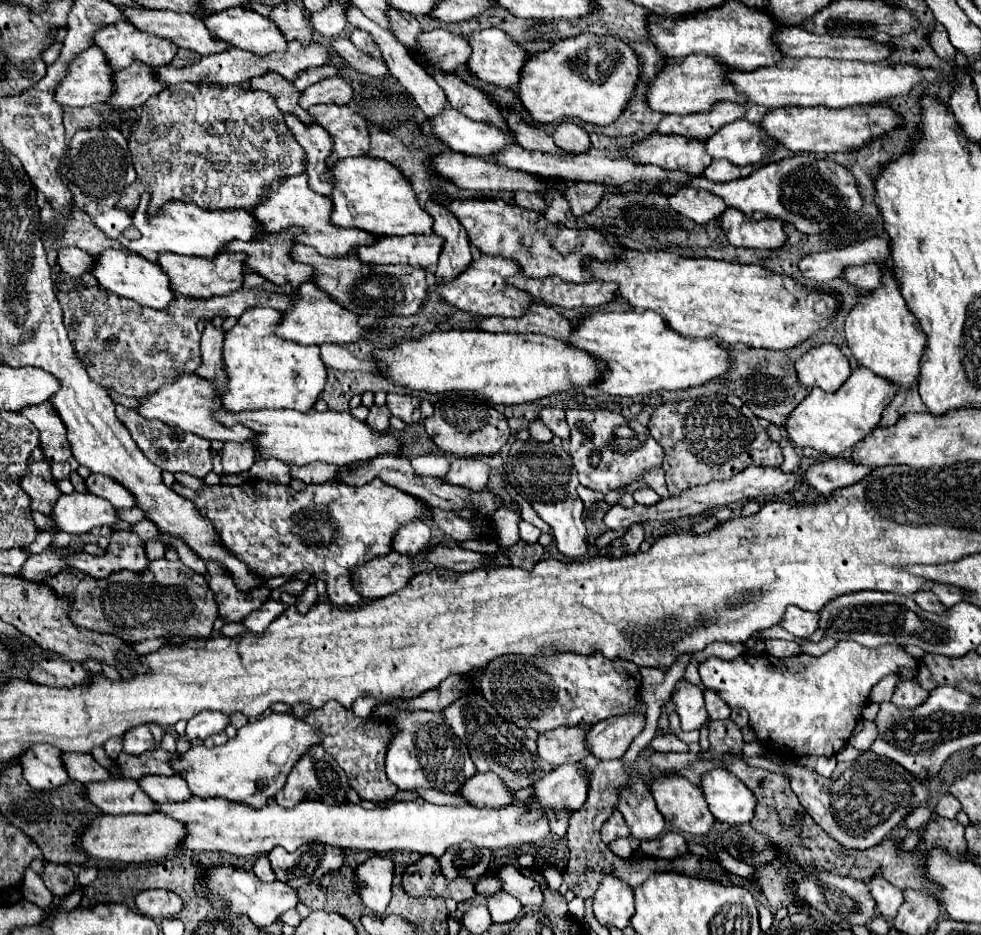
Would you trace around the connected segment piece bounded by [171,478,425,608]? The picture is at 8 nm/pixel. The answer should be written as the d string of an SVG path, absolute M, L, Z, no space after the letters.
M251 478L241 486L217 484L211 488L203 486L199 490L191 490L179 482L173 482L171 488L179 496L191 500L199 510L203 510L207 518L211 518L227 548L231 548L237 558L243 558L243 562L247 562L255 572L261 572L265 578L307 572L311 578L323 580L327 584L327 598L331 604L347 608L355 608L361 604L361 596L351 588L349 570L369 562L375 556L389 554L395 532L403 524L417 520L425 510L425 506L417 498L383 484L379 478L371 480L365 486L349 486L343 482L311 484L303 492L293 490L291 486L267 484L267 480Z

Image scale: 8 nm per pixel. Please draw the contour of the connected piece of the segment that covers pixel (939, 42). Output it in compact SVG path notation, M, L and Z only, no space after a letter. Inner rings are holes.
M933 22L933 30L931 30L931 34L929 34L929 44L931 44L931 48L935 50L935 54L941 56L943 60L951 60L951 58L955 58L955 54L957 54L957 50L949 44L947 30L945 30L943 24L939 24L939 22Z

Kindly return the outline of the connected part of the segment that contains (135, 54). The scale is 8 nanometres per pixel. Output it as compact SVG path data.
M119 20L103 28L93 36L93 42L103 50L105 60L113 70L123 70L135 60L151 68L159 68L169 64L177 52L173 42L141 32L127 20Z

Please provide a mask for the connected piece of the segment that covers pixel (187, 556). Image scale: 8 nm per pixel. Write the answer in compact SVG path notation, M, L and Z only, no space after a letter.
M175 540L175 542L169 542L167 544L167 548L175 548L177 550L177 554L179 554L179 560L183 562L183 564L187 564L189 568L193 568L195 572L199 572L199 574L205 574L207 572L207 568L205 568L205 562L185 544L185 542L179 542L179 540Z

